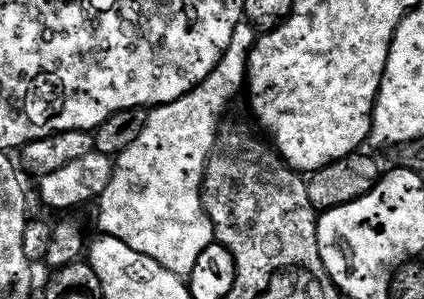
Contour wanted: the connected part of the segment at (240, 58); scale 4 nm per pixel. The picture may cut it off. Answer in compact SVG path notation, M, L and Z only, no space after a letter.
M244 20L238 25L236 32L232 32L232 44L228 44L228 48L224 52L220 64L216 64L216 68L201 82L201 84L196 88L192 88L192 92L180 96L180 100L172 100L163 106L155 106L149 113L147 113L144 132L140 132L140 137L134 141L123 154L117 155L114 163L114 171L112 172L112 180L108 184L108 188L104 188L102 197L99 198L96 203L96 209L98 209L98 226L102 229L99 231L101 231L105 237L115 238L124 244L128 244L128 248L132 248L136 252L140 252L144 256L156 260L156 264L168 268L168 272L172 272L177 278L183 280L189 279L192 268L196 268L196 260L200 260L200 252L204 252L204 248L215 245L216 242L210 218L206 214L205 208L202 206L202 177L206 174L206 162L210 158L210 153L214 147L214 140L220 133L218 117L225 112L226 105L228 105L229 102L241 92L241 90L243 93L244 87L246 86L246 66L250 62L250 50L254 46L255 41L255 27Z

